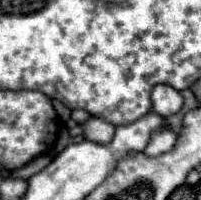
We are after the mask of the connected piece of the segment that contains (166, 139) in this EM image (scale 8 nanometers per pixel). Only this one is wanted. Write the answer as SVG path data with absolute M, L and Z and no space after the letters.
M159 131L151 137L149 145L145 147L145 155L149 157L157 157L157 155L163 155L163 153L169 153L173 147L175 147L175 141L177 141L177 135L173 131Z

